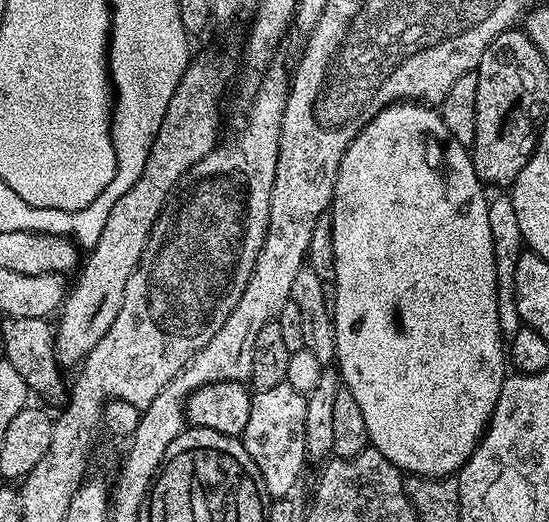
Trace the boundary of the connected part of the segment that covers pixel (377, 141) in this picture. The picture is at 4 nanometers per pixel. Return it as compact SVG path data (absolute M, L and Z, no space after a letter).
M398 102L384 108L356 138L347 146L343 154L343 162L339 162L339 174L335 182L333 191L333 203L331 205L331 215L333 218L333 237L335 238L335 278L331 282L331 315L333 317L333 337L337 354L335 357L336 367L344 387L351 390L355 397L355 402L359 402L359 414L363 414L363 422L367 422L367 434L369 435L370 445L378 448L383 454L402 473L411 476L432 476L434 478L449 478L454 475L463 465L465 460L471 458L471 454L477 449L477 444L481 440L485 427L489 425L491 414L495 410L495 402L499 402L499 394L503 390L503 382L507 375L507 348L503 343L501 327L499 326L499 310L497 309L497 271L495 270L495 250L491 242L491 222L487 222L487 210L489 209L490 197L485 196L486 185L475 174L475 166L470 149L464 148L455 138L451 138L451 130L447 130L447 122L443 122L440 111L436 107L424 102Z

